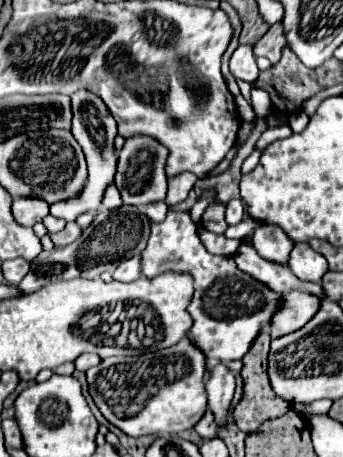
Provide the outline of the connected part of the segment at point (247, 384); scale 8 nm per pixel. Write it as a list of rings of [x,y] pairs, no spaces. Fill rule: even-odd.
[[[263,328],[263,332],[259,332],[259,336],[255,338],[255,344],[251,344],[251,352],[247,352],[247,356],[243,356],[243,368],[241,368],[241,378],[243,378],[243,396],[239,400],[239,404],[233,410],[233,418],[235,424],[243,430],[243,432],[255,432],[255,428],[259,428],[259,424],[263,424],[269,418],[277,418],[281,414],[285,414],[291,404],[287,404],[285,400],[277,398],[269,386],[269,378],[267,378],[267,352],[269,352],[269,342],[271,336],[267,332],[267,328]]]

